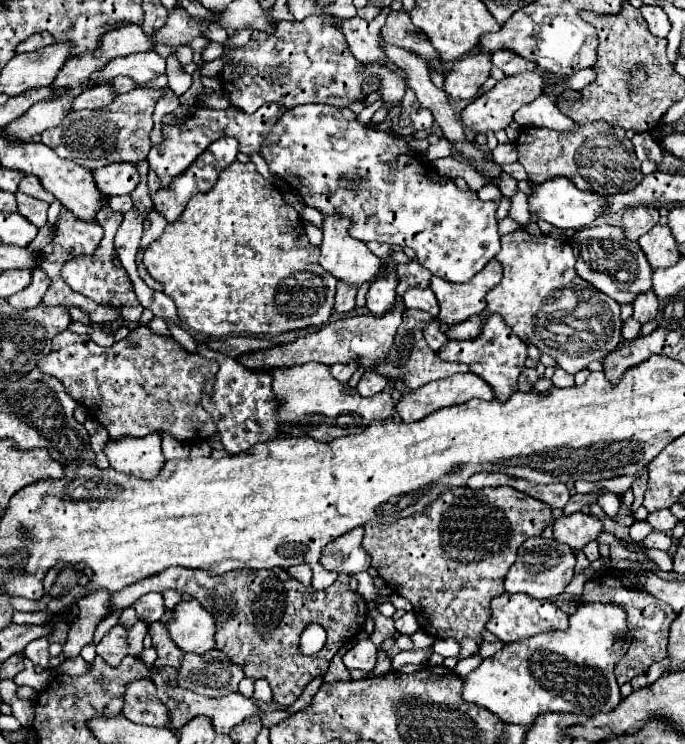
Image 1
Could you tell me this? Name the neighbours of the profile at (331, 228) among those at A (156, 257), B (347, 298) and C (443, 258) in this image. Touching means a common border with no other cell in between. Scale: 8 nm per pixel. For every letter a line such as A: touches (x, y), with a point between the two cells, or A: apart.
A: touches (323, 266)
B: touches (349, 282)
C: touches (350, 227)

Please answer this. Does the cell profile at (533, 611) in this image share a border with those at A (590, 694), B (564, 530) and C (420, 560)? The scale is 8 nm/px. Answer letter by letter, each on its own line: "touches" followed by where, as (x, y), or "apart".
A: touches (541, 632)
B: apart
C: touches (489, 608)

